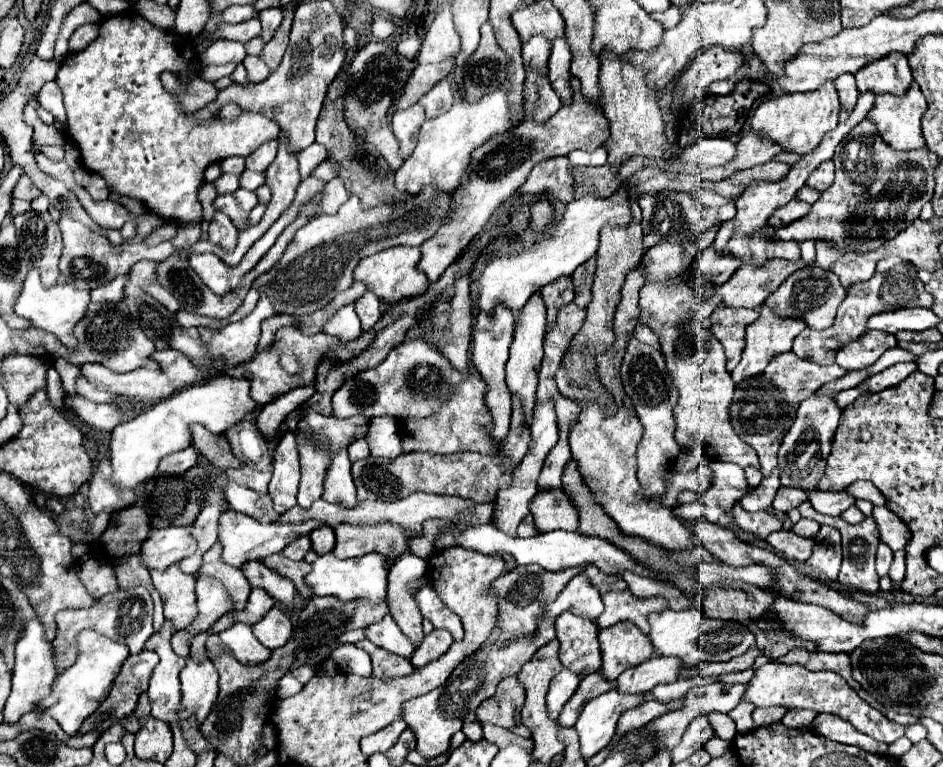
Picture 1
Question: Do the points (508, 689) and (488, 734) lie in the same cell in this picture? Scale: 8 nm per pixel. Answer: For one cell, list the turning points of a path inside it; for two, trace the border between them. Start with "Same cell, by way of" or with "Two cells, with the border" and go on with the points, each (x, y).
Two cells, with the border (482, 723), (495, 724), (495, 726), (500, 726), (501, 728), (506, 728), (507, 730), (514, 732), (517, 736), (522, 736), (526, 739), (532, 739)

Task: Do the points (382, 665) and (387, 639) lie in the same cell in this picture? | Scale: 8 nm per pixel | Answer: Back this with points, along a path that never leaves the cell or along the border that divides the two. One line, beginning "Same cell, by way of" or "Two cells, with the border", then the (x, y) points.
Two cells, with the border (366, 639), (369, 639), (379, 648), (387, 650), (387, 652), (392, 652), (411, 661)

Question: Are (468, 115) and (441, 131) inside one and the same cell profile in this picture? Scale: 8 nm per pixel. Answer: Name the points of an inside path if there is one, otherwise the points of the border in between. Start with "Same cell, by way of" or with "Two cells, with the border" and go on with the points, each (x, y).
Same cell, by way of (456, 127)

